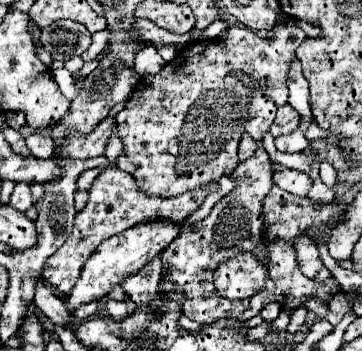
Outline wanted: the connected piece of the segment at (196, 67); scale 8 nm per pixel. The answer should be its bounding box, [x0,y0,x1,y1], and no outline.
[115,25,307,197]

